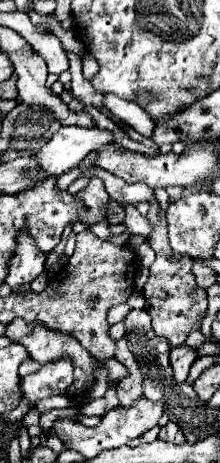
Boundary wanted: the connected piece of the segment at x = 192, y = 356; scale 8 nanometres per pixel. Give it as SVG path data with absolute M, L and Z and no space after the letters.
M178 346L178 348L172 348L170 352L170 362L172 362L172 368L174 368L174 378L176 382L184 382L188 378L188 372L190 372L190 366L198 360L198 352L194 348L188 348L188 346Z

